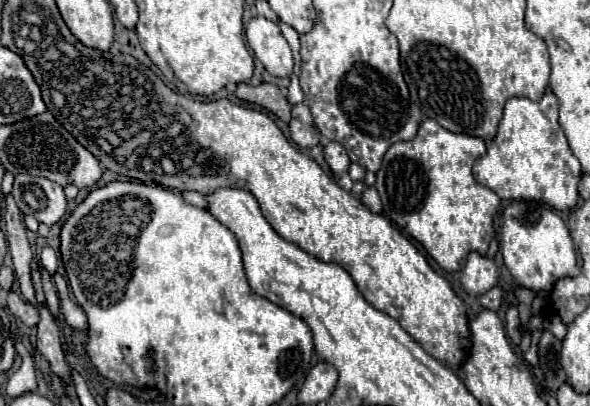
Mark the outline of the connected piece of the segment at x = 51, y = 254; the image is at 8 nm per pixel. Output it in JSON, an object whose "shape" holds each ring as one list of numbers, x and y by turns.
{"shape":[[46,246,44,250,42,250,42,254,40,254,40,262,42,262,42,266,48,270,48,274,50,276,54,276,56,274,56,270,58,270,58,254,50,248,50,246]]}

